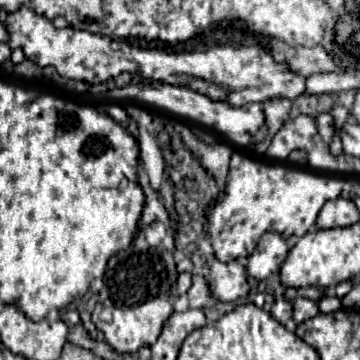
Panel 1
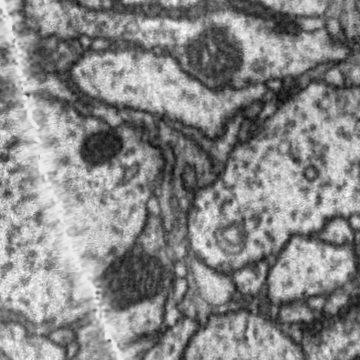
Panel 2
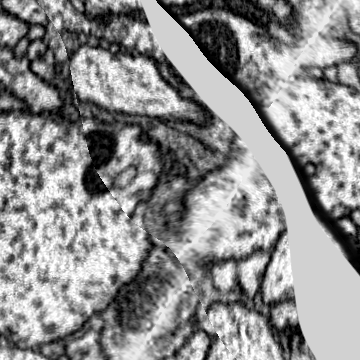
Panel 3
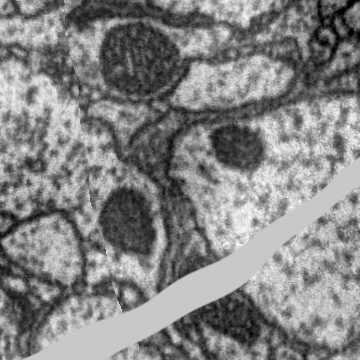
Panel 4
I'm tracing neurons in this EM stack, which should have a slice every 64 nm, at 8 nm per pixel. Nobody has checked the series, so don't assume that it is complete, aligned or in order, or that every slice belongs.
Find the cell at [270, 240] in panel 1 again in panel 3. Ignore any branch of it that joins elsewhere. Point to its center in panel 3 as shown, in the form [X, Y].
[251, 273]

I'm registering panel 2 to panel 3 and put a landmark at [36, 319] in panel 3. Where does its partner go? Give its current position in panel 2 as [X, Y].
[46, 304]

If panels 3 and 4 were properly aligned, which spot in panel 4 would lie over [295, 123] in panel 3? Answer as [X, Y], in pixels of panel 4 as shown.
[50, 114]

